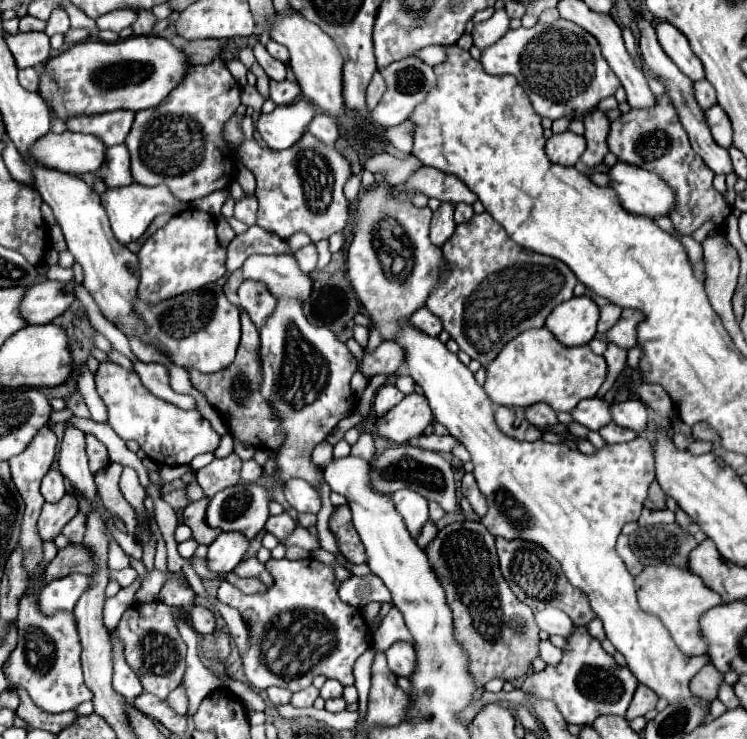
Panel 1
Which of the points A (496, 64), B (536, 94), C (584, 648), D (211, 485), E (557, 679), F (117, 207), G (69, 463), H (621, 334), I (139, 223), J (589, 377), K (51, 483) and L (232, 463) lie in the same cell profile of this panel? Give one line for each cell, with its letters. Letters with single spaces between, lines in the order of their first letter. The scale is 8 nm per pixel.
A B
C E
D L
F I
G
H
J
K

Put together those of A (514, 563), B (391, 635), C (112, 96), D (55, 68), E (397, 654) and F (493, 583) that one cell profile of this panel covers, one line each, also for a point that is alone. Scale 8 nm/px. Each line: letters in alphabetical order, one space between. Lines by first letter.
A
B
C D
E
F

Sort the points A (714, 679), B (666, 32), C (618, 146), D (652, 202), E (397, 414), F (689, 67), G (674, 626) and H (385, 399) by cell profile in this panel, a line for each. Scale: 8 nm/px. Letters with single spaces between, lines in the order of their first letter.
A
B F
C
D
E
G
H

